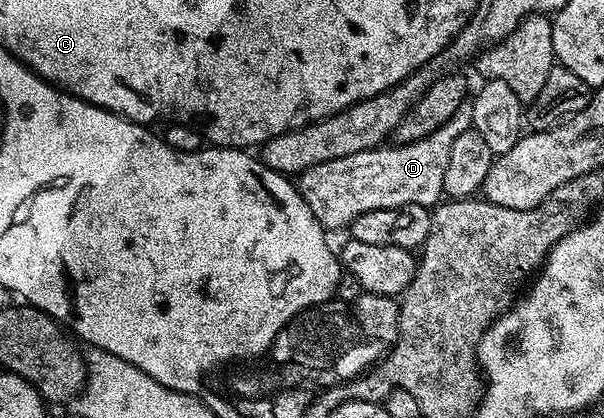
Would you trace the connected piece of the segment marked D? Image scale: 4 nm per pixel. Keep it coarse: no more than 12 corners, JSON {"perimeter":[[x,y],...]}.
{"perimeter":[[472,105],[413,144],[299,173],[322,225],[441,195]]}

